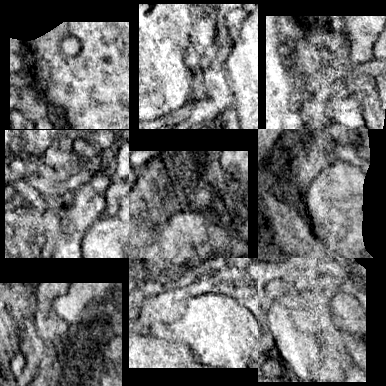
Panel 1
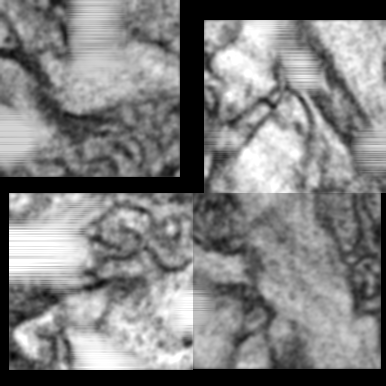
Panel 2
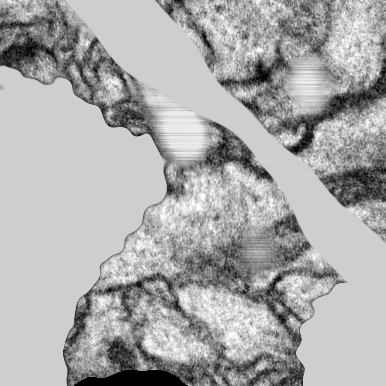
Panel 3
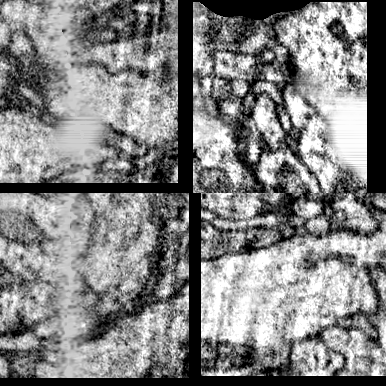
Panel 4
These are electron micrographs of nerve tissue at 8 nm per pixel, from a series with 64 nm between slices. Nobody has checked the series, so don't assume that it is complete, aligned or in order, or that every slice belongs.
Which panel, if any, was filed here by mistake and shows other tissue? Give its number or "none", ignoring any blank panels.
none

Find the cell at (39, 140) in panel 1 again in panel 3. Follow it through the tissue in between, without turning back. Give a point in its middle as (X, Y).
(112, 92)

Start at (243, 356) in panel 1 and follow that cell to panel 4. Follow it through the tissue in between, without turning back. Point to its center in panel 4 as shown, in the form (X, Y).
(23, 152)

